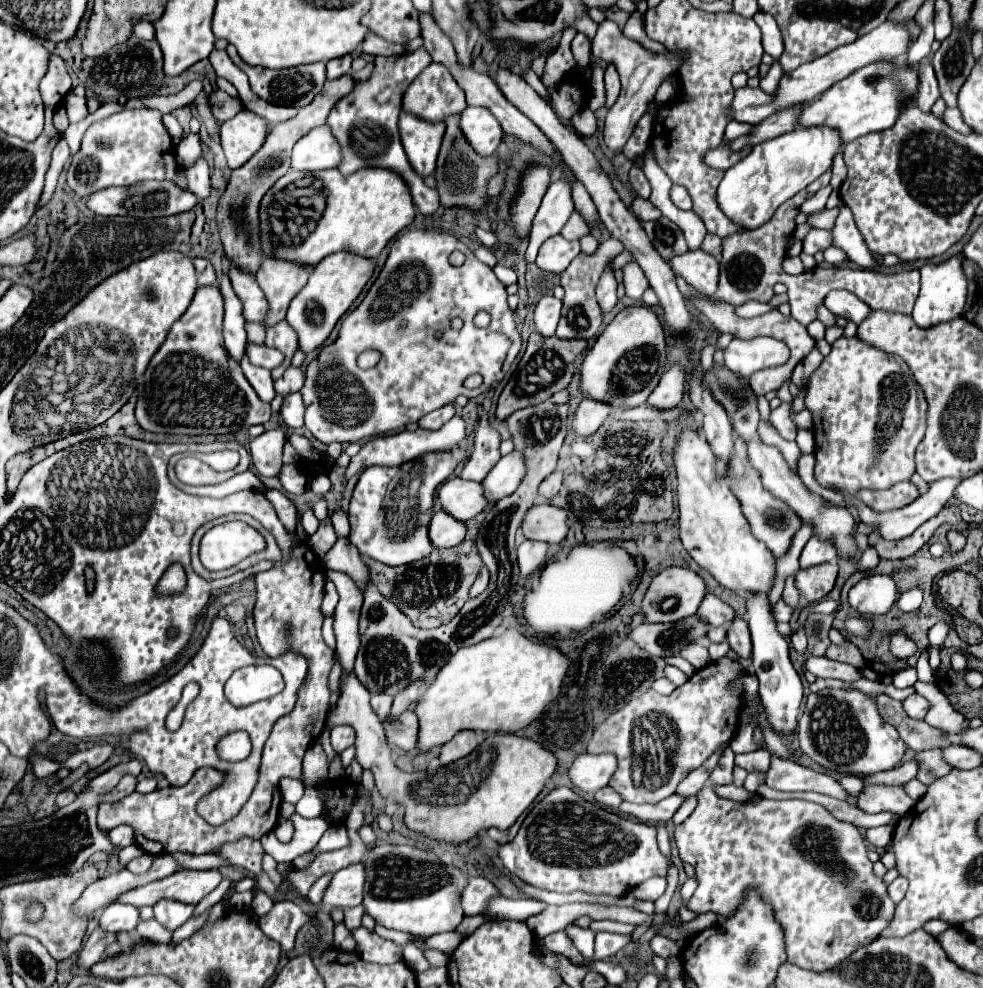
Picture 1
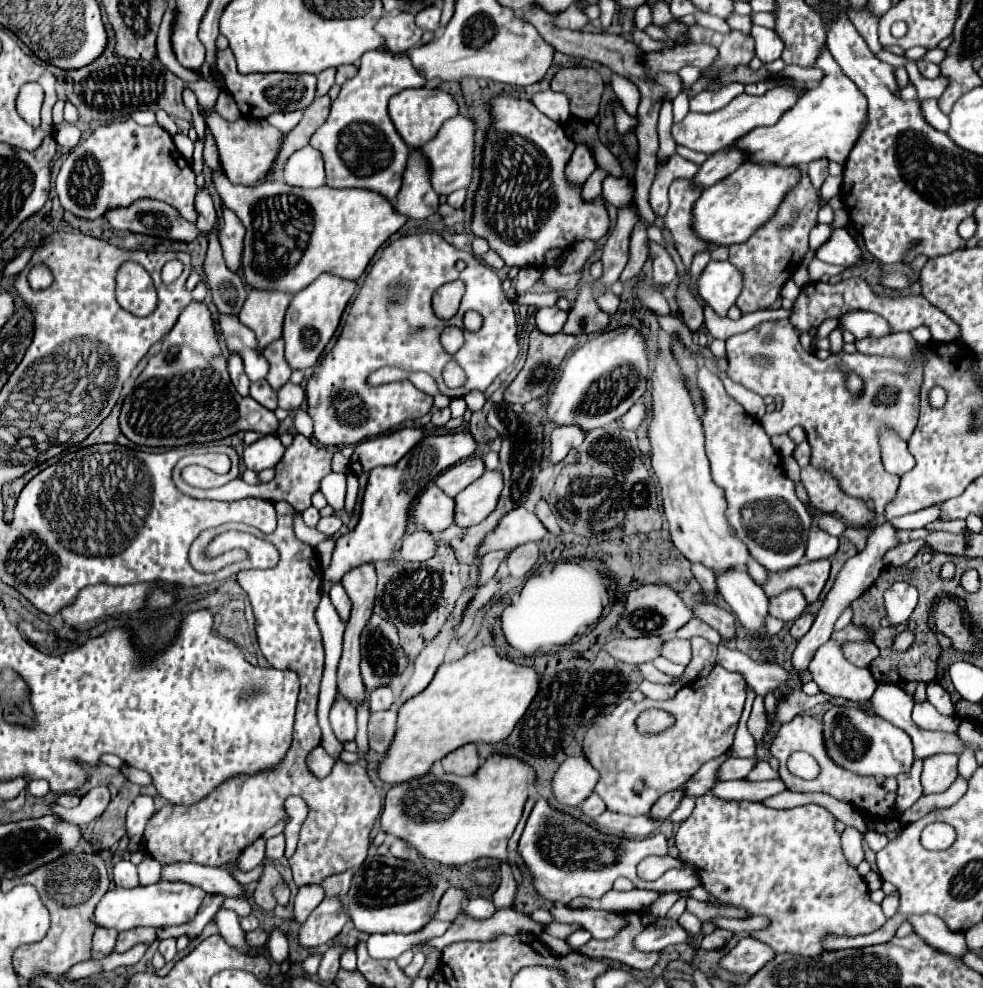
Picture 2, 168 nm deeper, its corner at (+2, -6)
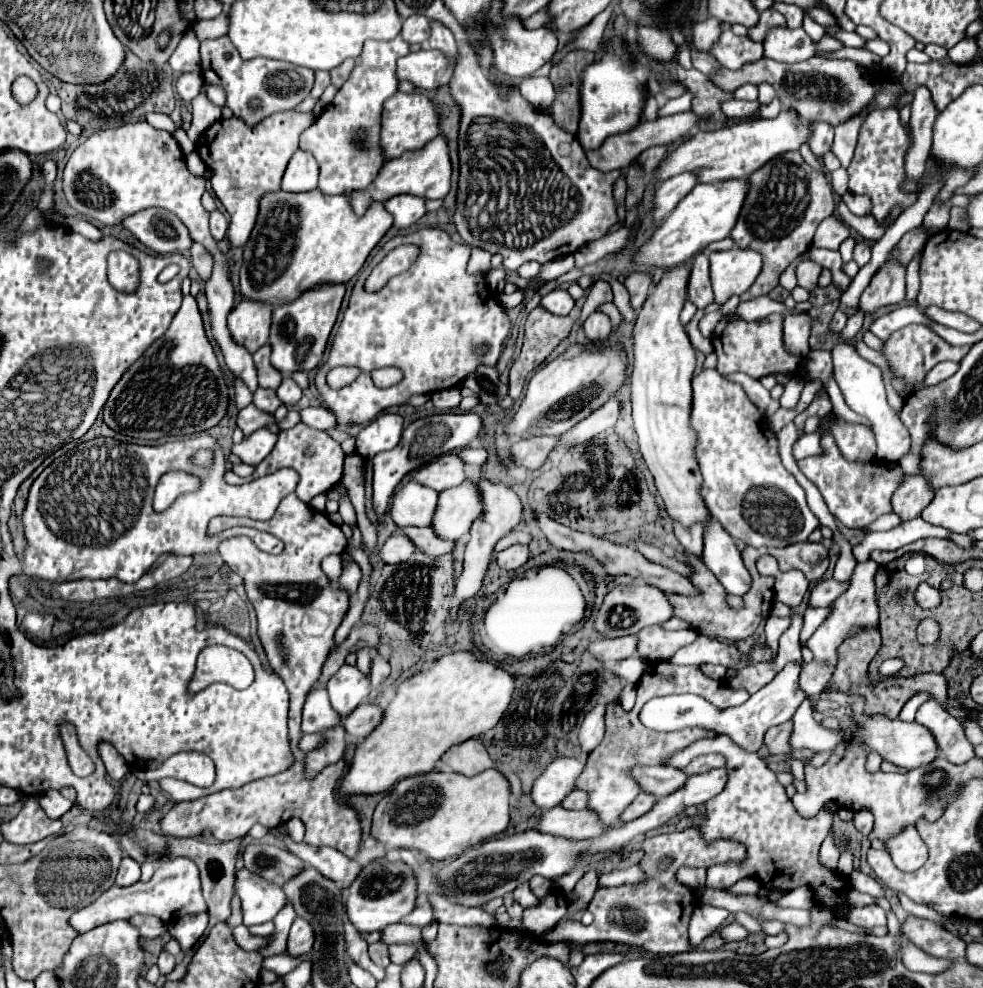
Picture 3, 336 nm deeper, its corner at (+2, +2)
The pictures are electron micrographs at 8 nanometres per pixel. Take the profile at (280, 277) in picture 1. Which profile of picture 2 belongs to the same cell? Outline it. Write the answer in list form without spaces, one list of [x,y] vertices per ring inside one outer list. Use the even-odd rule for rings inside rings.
[[[250,288],[240,312],[240,322],[256,332],[260,348],[282,336],[282,322],[290,300],[292,294],[288,292]]]

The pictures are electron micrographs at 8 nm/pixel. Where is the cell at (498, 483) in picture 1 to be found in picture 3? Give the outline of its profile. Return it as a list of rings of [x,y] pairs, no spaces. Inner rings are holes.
[[[464,480],[460,486],[440,492],[430,526],[442,540],[460,540],[468,534],[478,514],[482,514],[478,490],[472,480]]]

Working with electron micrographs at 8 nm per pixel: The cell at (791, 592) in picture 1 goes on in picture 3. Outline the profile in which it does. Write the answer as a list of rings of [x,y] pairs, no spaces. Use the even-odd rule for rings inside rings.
[[[702,370],[698,376],[692,378],[690,424],[696,432],[694,458],[704,478],[700,494],[710,516],[716,518],[732,538],[740,538],[744,544],[756,548],[784,548],[788,544],[806,542],[808,536],[820,526],[820,522],[808,508],[802,486],[782,466],[776,434],[770,430],[768,420],[762,416],[762,412],[748,400],[744,388],[720,376],[716,370]]]

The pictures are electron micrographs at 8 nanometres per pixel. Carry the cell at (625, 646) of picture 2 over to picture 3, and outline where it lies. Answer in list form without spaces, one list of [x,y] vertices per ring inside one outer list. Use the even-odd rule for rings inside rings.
[[[622,636],[614,640],[594,640],[588,646],[588,652],[602,662],[620,662],[624,658],[630,658],[636,652],[638,638],[636,636]]]

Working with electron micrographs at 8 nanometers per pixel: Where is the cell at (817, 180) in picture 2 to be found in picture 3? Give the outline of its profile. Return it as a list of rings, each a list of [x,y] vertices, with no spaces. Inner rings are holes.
[[[810,122],[808,146],[812,148],[816,158],[820,158],[826,152],[830,152],[832,138],[834,138],[834,128],[830,124],[826,124],[826,122]]]

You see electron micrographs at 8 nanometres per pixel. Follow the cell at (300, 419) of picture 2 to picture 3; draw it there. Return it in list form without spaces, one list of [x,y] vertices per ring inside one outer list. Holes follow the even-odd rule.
[[[316,406],[316,408],[304,408],[300,410],[302,414],[302,422],[316,428],[316,430],[330,430],[330,428],[336,428],[336,418],[330,410],[322,408],[322,406]]]

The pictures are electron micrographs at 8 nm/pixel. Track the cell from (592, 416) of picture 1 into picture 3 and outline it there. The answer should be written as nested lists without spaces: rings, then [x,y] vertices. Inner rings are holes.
[[[532,438],[532,440],[516,440],[510,446],[510,462],[516,466],[524,466],[528,470],[536,470],[544,464],[550,450],[556,446],[558,438]]]

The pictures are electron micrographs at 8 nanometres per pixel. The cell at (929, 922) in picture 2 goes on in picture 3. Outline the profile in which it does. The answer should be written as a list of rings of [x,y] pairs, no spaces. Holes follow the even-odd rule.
[[[854,870],[850,874],[850,882],[852,882],[852,888],[856,888],[860,892],[866,892],[870,896],[884,896],[884,890],[880,888],[880,884],[874,878],[870,878],[858,870]]]

